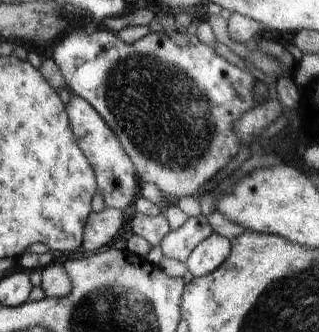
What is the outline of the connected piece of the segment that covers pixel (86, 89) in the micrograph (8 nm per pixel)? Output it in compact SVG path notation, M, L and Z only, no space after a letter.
M75 27L75 29L69 29L59 41L51 53L51 59L55 62L55 65L59 68L61 75L66 83L66 88L75 94L76 96L82 97L87 100L87 103L103 117L103 121L107 123L107 127L115 133L123 151L127 154L127 157L131 159L133 163L133 169L139 183L153 183L161 193L166 196L171 195L171 197L183 197L185 195L194 196L198 190L201 189L202 185L219 171L225 164L239 151L239 139L235 137L233 133L233 123L249 109L253 109L253 105L256 102L251 97L251 89L253 89L253 83L255 78L227 63L223 57L219 57L213 47L209 45L203 45L203 43L195 43L195 45L175 45L171 39L169 39L168 34L161 33L148 33L145 37L127 44L124 43L118 36L116 32L112 32L110 29L95 29L91 33L85 33L81 27Z

